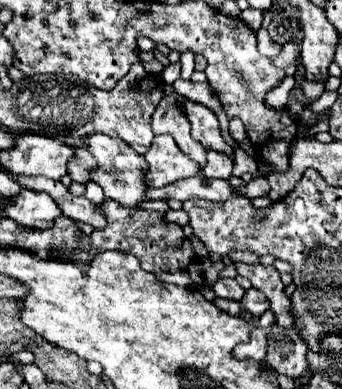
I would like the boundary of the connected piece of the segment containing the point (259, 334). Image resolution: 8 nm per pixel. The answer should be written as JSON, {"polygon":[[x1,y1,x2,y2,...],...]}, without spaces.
{"polygon":[[255,328,249,336,249,342,235,346,233,356,237,356,237,360,263,362,265,360,265,348,267,348,267,332,269,332,269,328]]}

